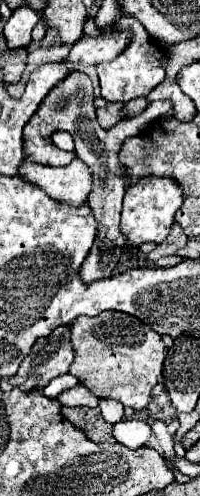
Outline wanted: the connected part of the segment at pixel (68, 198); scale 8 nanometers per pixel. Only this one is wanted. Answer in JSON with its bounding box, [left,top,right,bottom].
[18,157,92,205]

